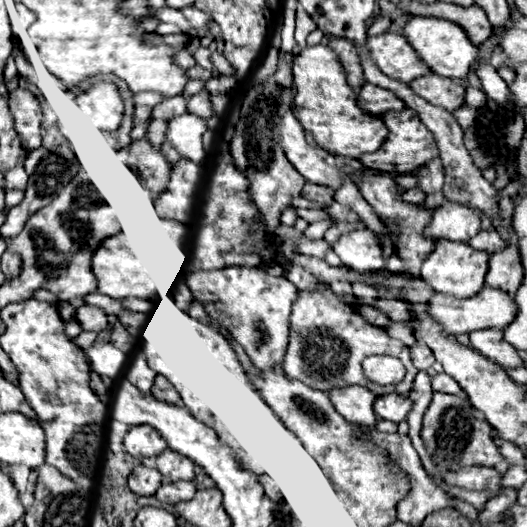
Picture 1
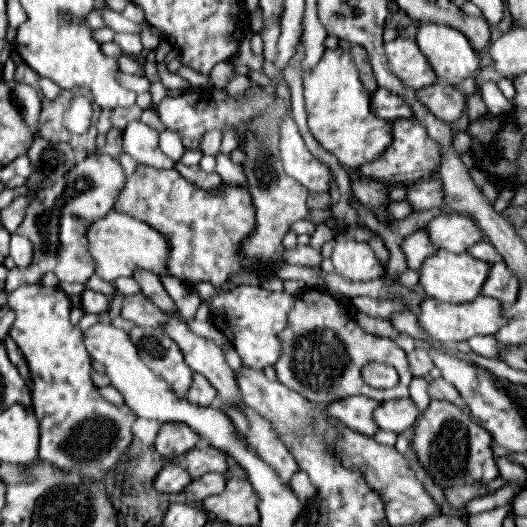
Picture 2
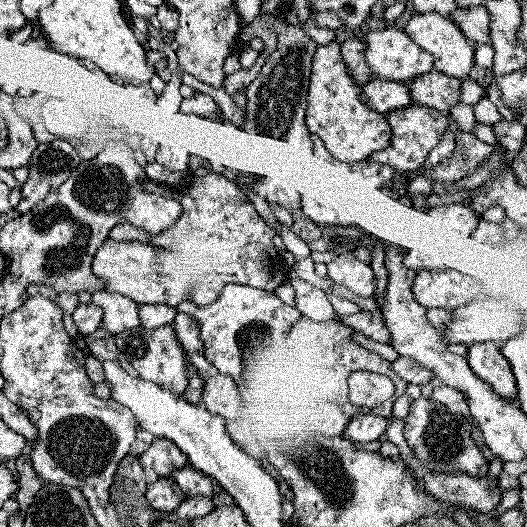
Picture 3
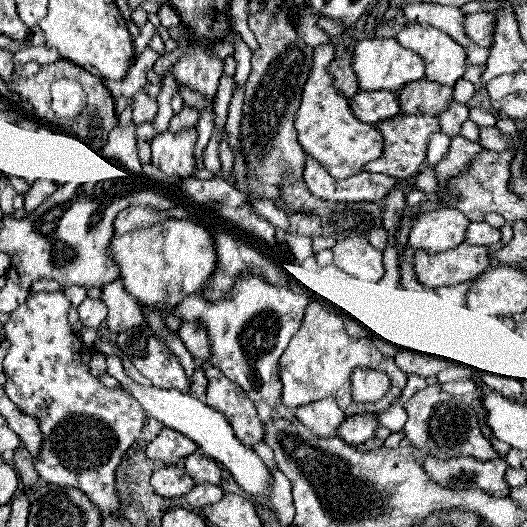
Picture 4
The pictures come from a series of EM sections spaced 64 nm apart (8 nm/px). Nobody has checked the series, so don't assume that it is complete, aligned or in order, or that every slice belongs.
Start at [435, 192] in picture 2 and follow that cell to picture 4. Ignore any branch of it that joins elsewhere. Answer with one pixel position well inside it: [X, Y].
[439, 143]

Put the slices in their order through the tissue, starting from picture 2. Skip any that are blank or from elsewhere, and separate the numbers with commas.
2, 1, 3, 4

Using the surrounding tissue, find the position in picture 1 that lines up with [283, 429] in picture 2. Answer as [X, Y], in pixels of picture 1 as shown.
[292, 418]

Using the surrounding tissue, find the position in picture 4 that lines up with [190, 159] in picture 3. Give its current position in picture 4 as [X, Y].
[187, 163]

